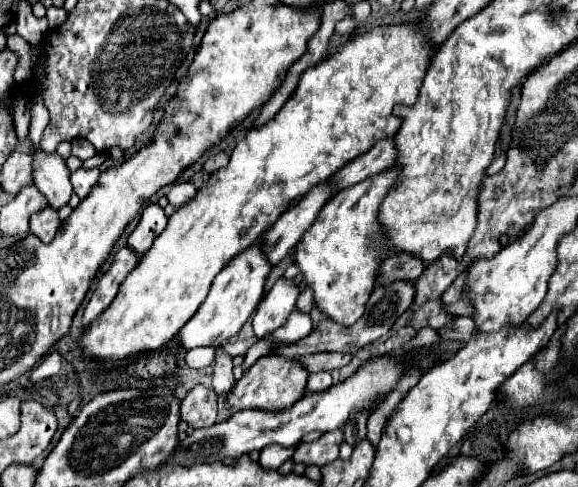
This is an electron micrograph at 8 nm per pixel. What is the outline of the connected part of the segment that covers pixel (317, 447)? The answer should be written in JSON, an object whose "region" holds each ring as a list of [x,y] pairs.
{"region":[[[338,429],[322,433],[322,437],[312,443],[302,443],[294,453],[294,463],[318,465],[318,467],[332,463],[334,459],[338,459],[338,447],[342,443],[342,437],[344,433]]]}

